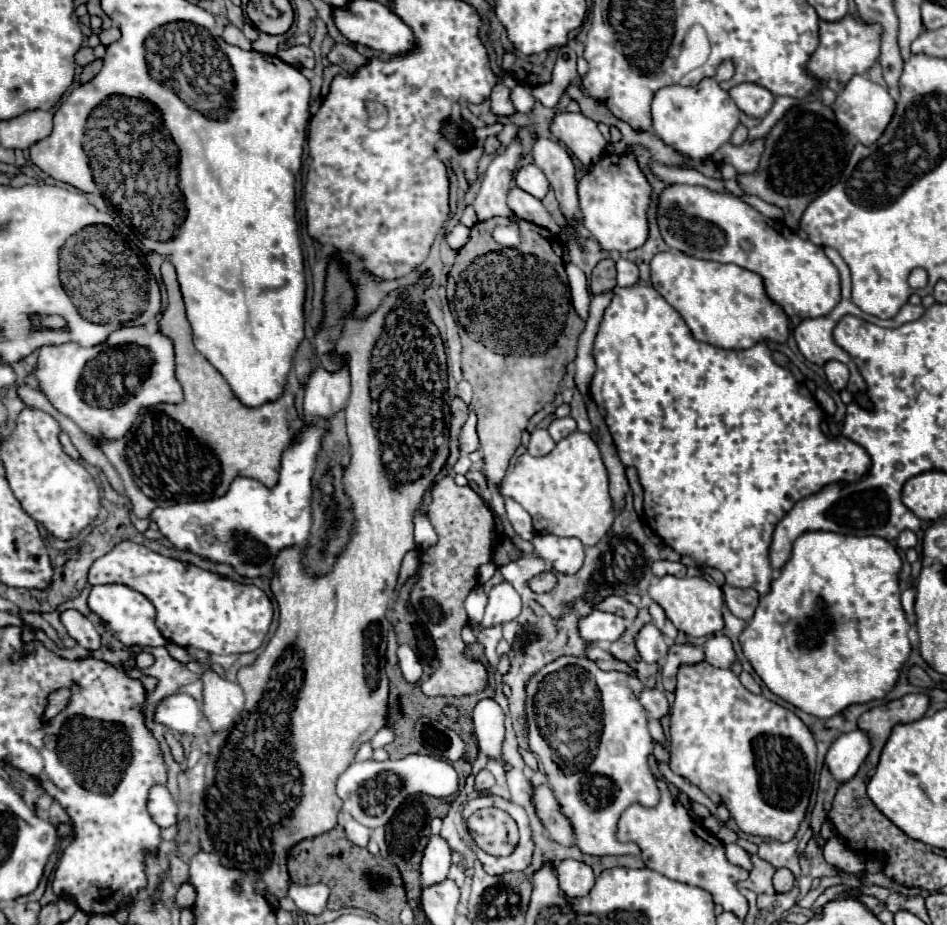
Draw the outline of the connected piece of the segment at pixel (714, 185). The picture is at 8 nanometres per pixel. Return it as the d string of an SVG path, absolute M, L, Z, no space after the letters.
M648 162L648 168L654 176L658 176L666 184L698 184L706 186L710 190L722 190L722 182L716 178L708 178L696 170L680 170L680 168L668 168L660 166L656 162Z

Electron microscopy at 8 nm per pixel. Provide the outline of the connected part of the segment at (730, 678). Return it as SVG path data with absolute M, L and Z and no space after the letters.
M698 662L698 664L690 664L690 666L680 666L678 670L678 684L676 684L676 700L670 712L670 770L686 780L690 780L694 786L698 786L714 804L724 804L730 812L730 816L734 818L734 822L738 824L738 828L744 834L750 836L762 836L762 838L770 838L770 840L778 840L778 842L788 842L794 838L800 822L804 820L806 808L808 808L808 800L810 800L810 792L812 792L812 784L814 784L814 762L816 762L816 742L810 734L810 730L804 726L804 722L790 712L784 706L778 706L770 700L766 700L760 694L752 694L750 690L746 690L738 676L730 670L730 668L714 668L708 662Z

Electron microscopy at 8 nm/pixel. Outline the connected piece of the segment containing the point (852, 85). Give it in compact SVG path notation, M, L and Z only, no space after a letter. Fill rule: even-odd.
M854 76L834 100L834 112L836 112L838 122L848 130L850 136L854 136L864 146L874 144L882 136L888 122L892 120L894 108L896 108L896 104L890 98L888 90L882 88L880 84L868 80L866 76Z

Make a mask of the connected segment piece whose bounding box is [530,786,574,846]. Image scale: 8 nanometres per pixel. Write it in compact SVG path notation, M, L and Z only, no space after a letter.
M534 786L530 800L536 810L536 816L540 818L544 828L550 832L550 838L562 846L572 846L574 844L572 826L558 810L558 802L556 802L552 790L546 786Z

